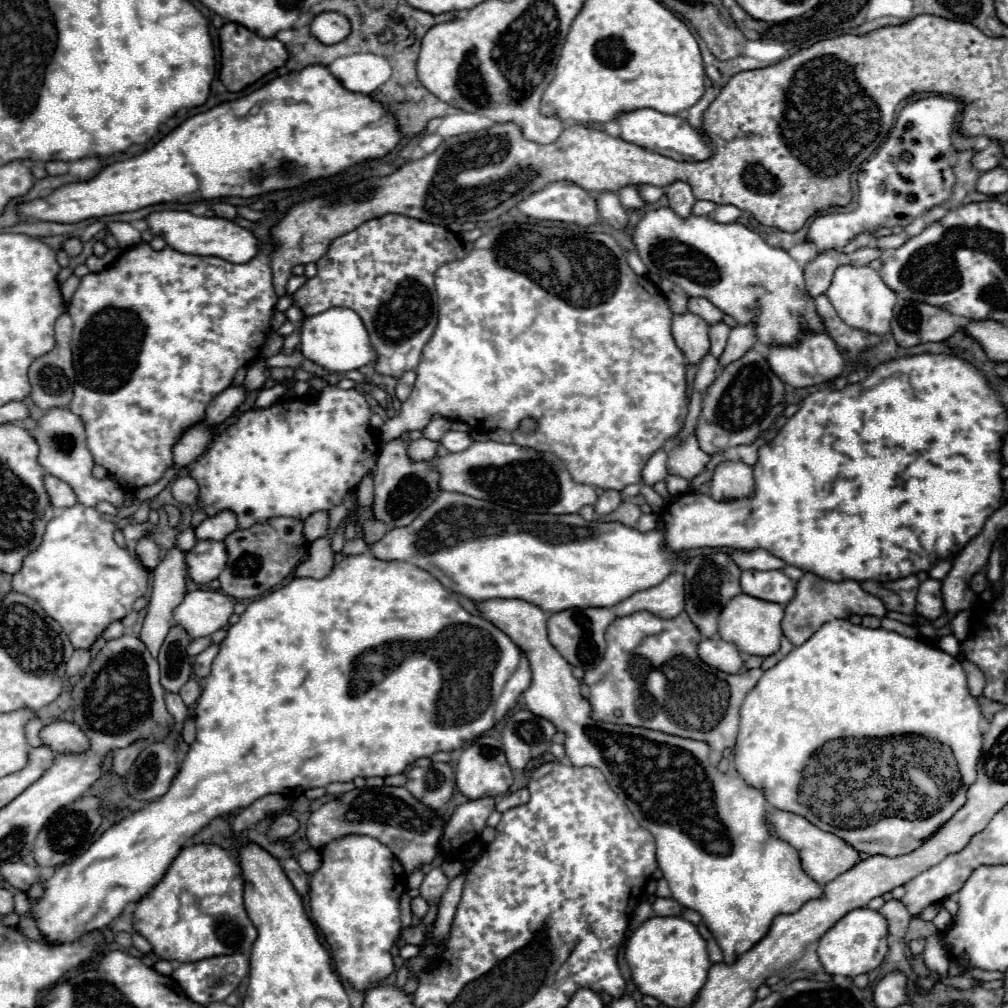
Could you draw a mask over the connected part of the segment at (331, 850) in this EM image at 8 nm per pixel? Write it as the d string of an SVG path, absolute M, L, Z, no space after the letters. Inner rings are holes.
M344 836L320 854L322 866L310 878L310 914L332 950L340 978L364 992L394 972L390 948L402 928L398 900L406 892L404 870L392 850L370 836Z

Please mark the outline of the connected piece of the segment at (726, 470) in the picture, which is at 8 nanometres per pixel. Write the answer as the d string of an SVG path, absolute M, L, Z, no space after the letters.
M724 460L716 466L710 480L710 496L718 502L730 502L736 498L752 498L754 478L752 468L744 462Z

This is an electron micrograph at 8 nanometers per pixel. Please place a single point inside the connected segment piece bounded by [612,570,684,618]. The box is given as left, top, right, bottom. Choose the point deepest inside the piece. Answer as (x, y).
(666, 600)

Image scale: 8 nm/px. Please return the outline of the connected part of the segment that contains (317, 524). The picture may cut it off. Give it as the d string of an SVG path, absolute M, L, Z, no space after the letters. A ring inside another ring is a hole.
M316 512L304 522L304 538L308 542L322 538L326 530L328 530L328 512Z

